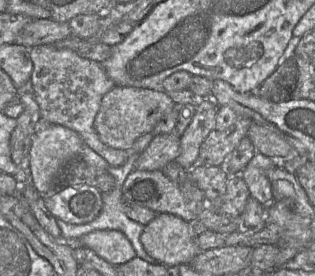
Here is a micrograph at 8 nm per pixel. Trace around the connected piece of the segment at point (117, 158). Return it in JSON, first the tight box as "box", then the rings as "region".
{"box":[29,44,154,167],"region":[[[53,44],[37,45],[29,50],[33,63],[30,81],[43,120],[77,132],[86,145],[113,167],[122,166],[130,156],[145,150],[154,138],[153,132],[140,136],[128,149],[115,149],[100,140],[94,121],[104,95],[116,86],[100,62],[81,57],[71,49],[57,48]]]}

